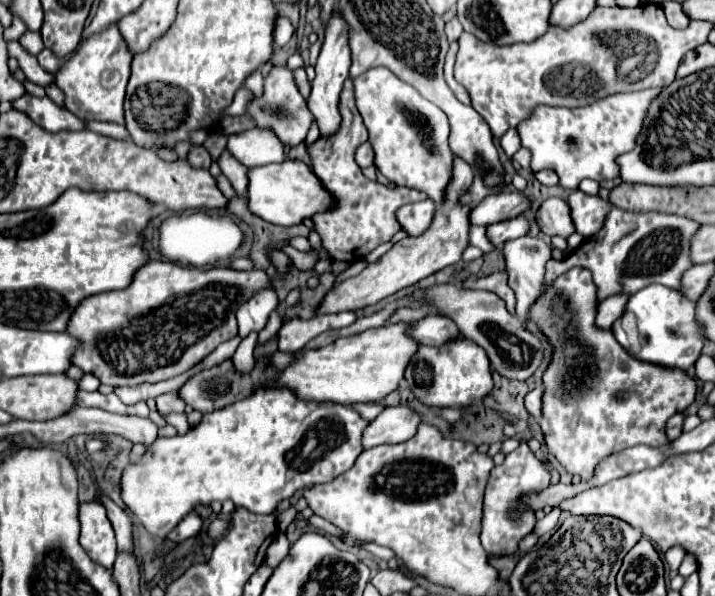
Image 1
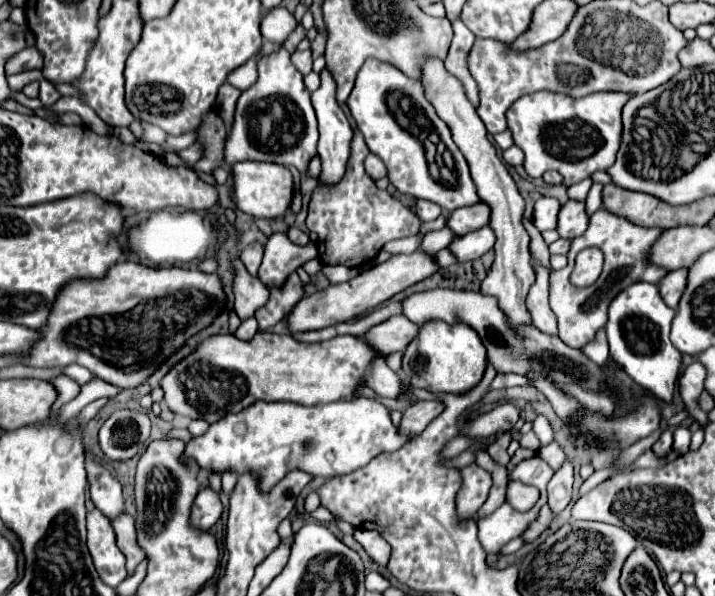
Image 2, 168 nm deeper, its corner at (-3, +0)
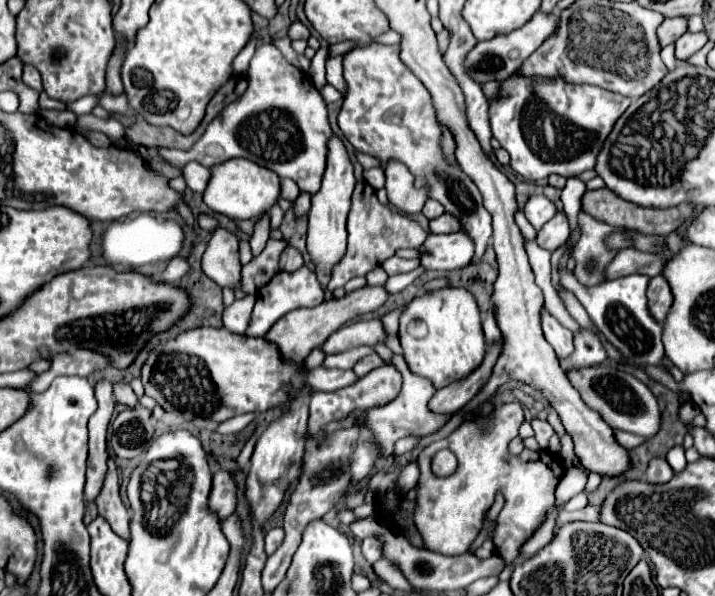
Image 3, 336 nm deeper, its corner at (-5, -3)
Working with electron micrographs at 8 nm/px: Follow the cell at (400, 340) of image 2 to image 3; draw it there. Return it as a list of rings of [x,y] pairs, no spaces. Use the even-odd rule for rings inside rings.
[[[368,320],[368,322],[352,322],[342,328],[338,328],[334,334],[328,336],[328,340],[322,344],[324,354],[338,354],[362,344],[376,346],[376,342],[384,342],[386,334],[382,330],[380,320]]]

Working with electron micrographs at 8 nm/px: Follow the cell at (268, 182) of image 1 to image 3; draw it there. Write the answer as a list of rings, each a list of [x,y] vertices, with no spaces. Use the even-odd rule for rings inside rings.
[[[230,158],[222,164],[216,164],[210,168],[210,180],[204,190],[204,204],[222,216],[228,216],[232,220],[242,218],[258,218],[260,214],[268,212],[272,204],[280,198],[280,178],[278,174],[270,172],[268,168],[262,168],[246,158]]]

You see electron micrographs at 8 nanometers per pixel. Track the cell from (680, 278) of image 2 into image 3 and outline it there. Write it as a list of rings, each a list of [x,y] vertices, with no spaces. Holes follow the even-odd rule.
[[[662,276],[650,278],[646,296],[648,296],[648,308],[650,308],[650,314],[654,316],[654,320],[664,322],[664,318],[666,318],[670,306],[672,306],[672,294],[670,294],[668,282],[666,282]]]

